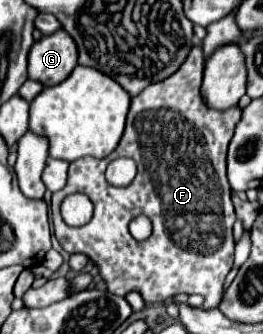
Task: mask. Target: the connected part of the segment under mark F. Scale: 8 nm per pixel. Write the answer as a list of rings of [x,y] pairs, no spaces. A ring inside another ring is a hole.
[[[194,46],[186,62],[170,78],[150,84],[138,96],[132,98],[128,122],[118,148],[108,158],[80,158],[68,168],[68,184],[52,196],[52,224],[54,236],[58,236],[60,246],[74,254],[84,252],[96,266],[108,290],[118,296],[126,296],[130,290],[138,290],[146,304],[164,302],[180,292],[202,294],[206,300],[202,308],[216,308],[222,300],[224,278],[232,268],[234,260],[234,240],[232,224],[236,220],[234,206],[230,200],[230,184],[226,180],[226,148],[234,134],[234,126],[240,120],[240,108],[218,112],[208,108],[200,96],[200,82],[204,70],[204,56],[200,46]],[[128,156],[138,164],[138,174],[126,188],[108,186],[104,170],[114,158]],[[70,194],[86,194],[94,204],[94,216],[86,226],[72,228],[62,220],[60,204]],[[136,216],[148,216],[152,220],[154,232],[148,240],[138,242],[132,238],[128,224]]]

